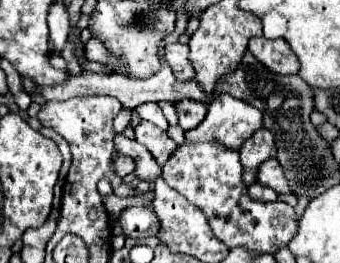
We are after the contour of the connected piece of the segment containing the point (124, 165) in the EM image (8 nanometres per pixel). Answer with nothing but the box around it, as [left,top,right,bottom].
[115,155,135,177]

